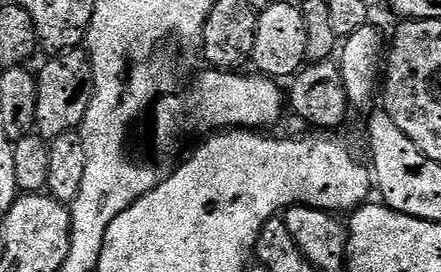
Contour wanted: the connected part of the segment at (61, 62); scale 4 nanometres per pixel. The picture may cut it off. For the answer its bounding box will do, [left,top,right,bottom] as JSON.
[34,48,95,143]

